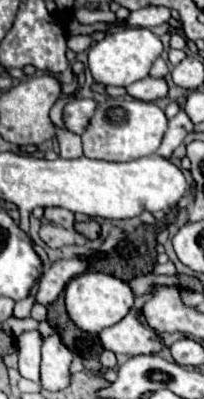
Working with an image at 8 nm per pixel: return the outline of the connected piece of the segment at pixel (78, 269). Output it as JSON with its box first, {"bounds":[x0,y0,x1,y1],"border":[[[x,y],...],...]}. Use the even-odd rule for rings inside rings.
{"bounds":[35,257,87,305],"border":[[[77,257],[77,259],[69,259],[69,261],[63,259],[63,261],[53,263],[45,271],[45,275],[43,275],[41,283],[39,283],[39,291],[37,291],[35,301],[43,303],[43,305],[53,303],[60,293],[63,292],[67,281],[71,277],[81,275],[85,271],[85,267],[87,267],[87,257],[83,257],[83,259]]]}

